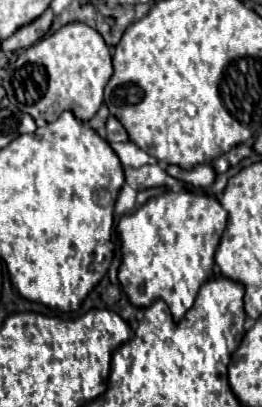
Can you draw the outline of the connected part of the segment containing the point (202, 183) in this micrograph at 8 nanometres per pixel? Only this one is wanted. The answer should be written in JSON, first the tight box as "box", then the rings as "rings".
{"box":[167,163,217,187],"rings":[[[201,163],[201,165],[193,167],[191,171],[185,171],[185,169],[177,167],[177,165],[169,165],[167,173],[173,175],[175,179],[179,179],[179,181],[191,183],[193,187],[209,187],[209,185],[213,185],[213,181],[217,177],[215,169],[209,163]]]}

